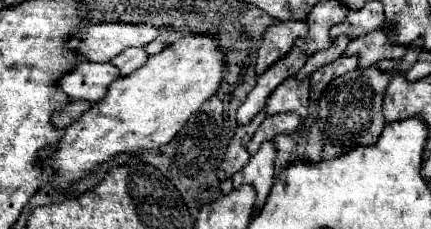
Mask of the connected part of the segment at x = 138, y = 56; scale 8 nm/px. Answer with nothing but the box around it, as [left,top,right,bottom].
[112,48,148,74]

